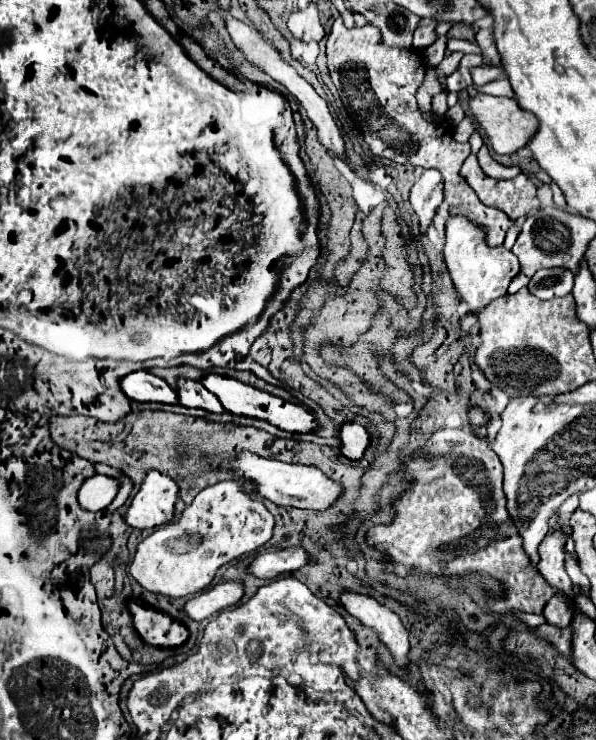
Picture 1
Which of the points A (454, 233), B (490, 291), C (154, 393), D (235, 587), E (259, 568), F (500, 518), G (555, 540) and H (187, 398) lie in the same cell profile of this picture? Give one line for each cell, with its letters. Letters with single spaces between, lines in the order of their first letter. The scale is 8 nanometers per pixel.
A B
C
D
E
F
G
H

